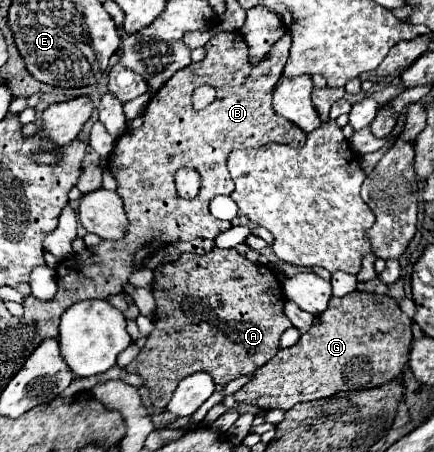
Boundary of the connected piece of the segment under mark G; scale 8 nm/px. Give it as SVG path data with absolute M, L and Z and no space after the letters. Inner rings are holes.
M353 291L347 297L333 297L331 307L315 317L311 331L257 369L255 379L237 391L235 399L261 409L289 411L297 403L331 397L339 391L373 389L389 383L403 373L409 361L411 325L413 321L389 295Z

